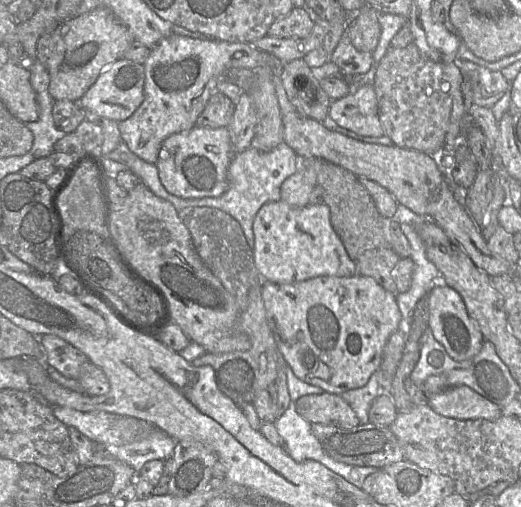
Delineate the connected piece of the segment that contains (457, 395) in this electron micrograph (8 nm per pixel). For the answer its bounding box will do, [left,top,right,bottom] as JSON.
[427,385,502,421]

